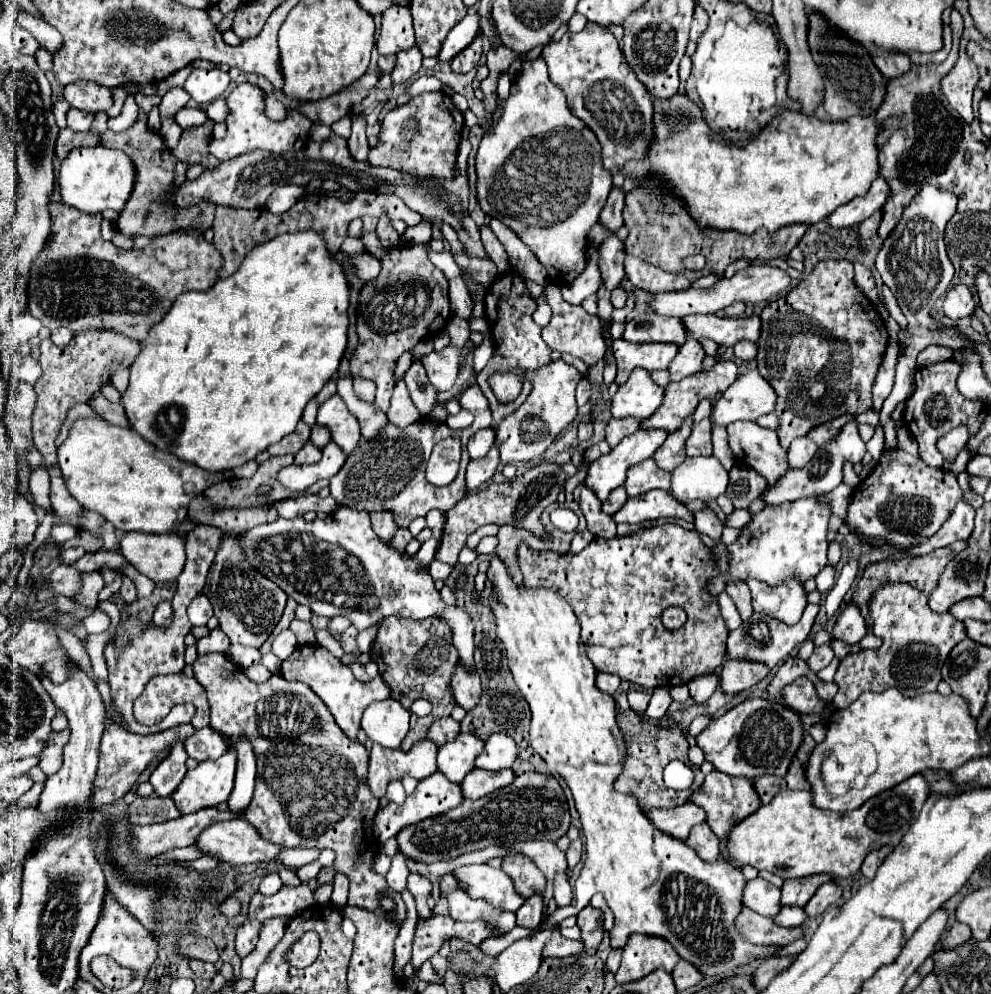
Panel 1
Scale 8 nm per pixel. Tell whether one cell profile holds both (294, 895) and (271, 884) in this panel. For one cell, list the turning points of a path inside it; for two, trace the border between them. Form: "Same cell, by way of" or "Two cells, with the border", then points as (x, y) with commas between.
Two cells, with the border (259, 892), (263, 894), (263, 896), (272, 896), (273, 894), (279, 892), (279, 890), (284, 885)

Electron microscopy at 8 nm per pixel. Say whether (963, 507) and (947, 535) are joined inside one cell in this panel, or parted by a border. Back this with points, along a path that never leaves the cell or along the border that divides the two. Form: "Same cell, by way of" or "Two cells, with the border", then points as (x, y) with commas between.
Same cell, by way of (957, 521)

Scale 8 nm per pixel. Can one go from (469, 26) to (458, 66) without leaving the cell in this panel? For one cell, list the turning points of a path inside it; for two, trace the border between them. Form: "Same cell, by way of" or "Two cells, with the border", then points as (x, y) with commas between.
Two cells, with the border (450, 61), (461, 50), (465, 50), (467, 46), (470, 46), (471, 42), (474, 42), (475, 38), (481, 34)

